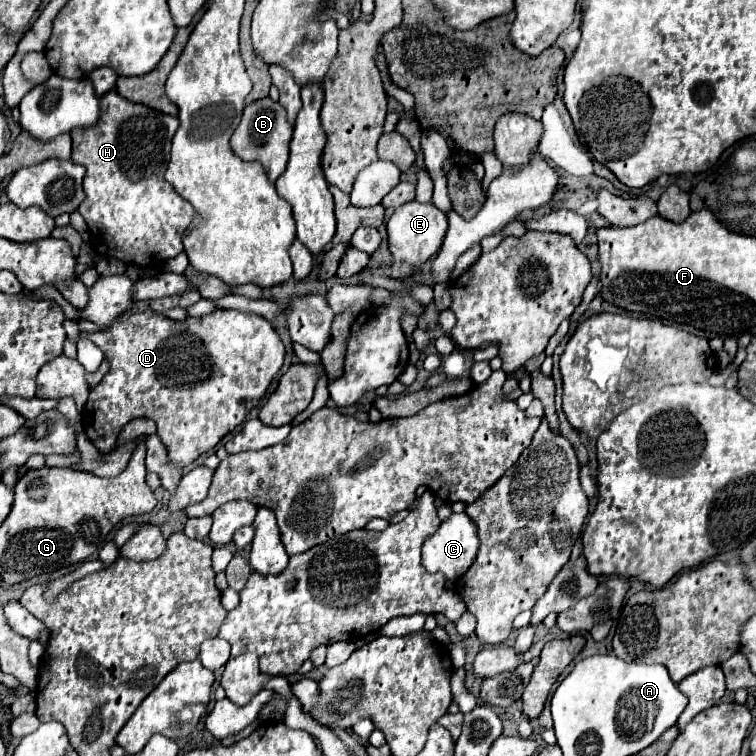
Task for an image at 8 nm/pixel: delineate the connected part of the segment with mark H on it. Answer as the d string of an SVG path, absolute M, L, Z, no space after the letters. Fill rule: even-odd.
M115 88L109 90L109 94L103 94L99 100L101 100L101 118L97 120L97 126L89 130L71 130L73 138L71 160L87 168L83 180L83 190L87 198L79 206L79 214L85 218L89 226L91 246L99 256L117 258L125 264L135 264L139 268L151 268L183 252L181 236L195 216L195 208L189 206L189 202L183 200L177 194L177 190L165 180L171 140L175 136L175 130L179 128L179 120L175 116L157 112L149 106L129 102L121 98L115 92Z

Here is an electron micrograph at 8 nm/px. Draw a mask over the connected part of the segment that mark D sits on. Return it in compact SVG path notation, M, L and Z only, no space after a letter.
M215 310L215 314L207 314L207 316L201 316L201 318L187 318L183 324L175 322L175 320L167 320L161 314L137 314L137 312L131 312L127 316L117 318L109 326L109 330L105 330L105 332L87 334L85 330L79 330L79 336L93 340L105 352L105 356L109 358L109 366L111 366L109 372L103 376L103 380L89 392L89 400L87 400L85 410L83 410L83 428L85 428L87 438L93 442L93 446L99 452L107 454L107 452L111 452L117 446L119 432L121 432L121 428L127 422L131 422L135 418L149 418L149 420L153 420L157 424L157 436L161 438L163 446L167 448L169 462L173 466L177 466L177 468L185 468L185 466L193 464L201 454L213 450L223 440L223 436L227 436L229 432L233 432L245 420L245 416L259 404L259 400L267 392L271 380L281 370L283 358L285 358L285 346L283 346L279 334L273 330L273 326L263 316L259 316L259 314L247 314L247 312L237 312L237 310Z

